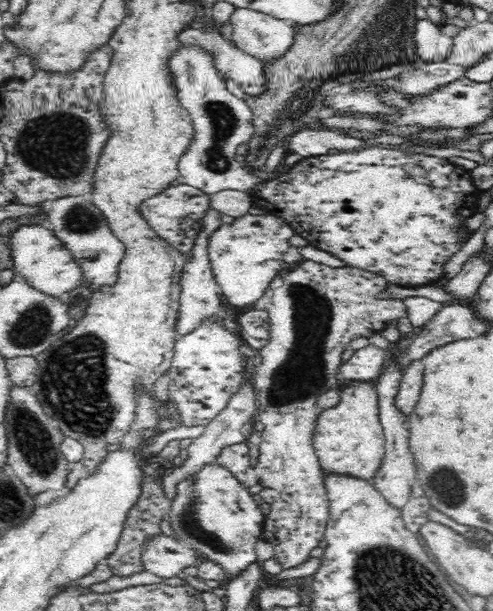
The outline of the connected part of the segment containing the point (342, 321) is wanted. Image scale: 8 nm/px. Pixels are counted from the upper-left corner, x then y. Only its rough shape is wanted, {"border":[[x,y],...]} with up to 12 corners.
{"border":[[304,260],[273,285],[252,378],[282,570],[325,540],[317,397],[405,317],[387,280]]}

